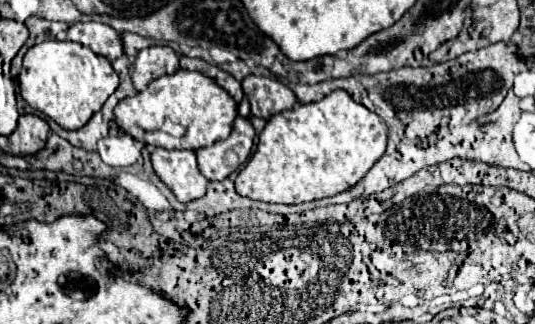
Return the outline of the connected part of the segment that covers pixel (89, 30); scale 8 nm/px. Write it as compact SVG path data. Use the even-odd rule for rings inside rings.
M75 22L67 28L67 40L79 42L91 48L95 54L109 58L111 62L123 54L121 36L101 22ZM111 42L111 44L109 44Z

